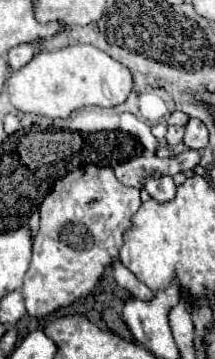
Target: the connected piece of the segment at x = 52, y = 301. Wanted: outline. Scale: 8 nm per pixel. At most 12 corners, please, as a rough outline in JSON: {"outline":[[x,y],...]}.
{"outline":[[111,167],[41,203],[21,287],[33,317],[91,293],[141,207]]}

